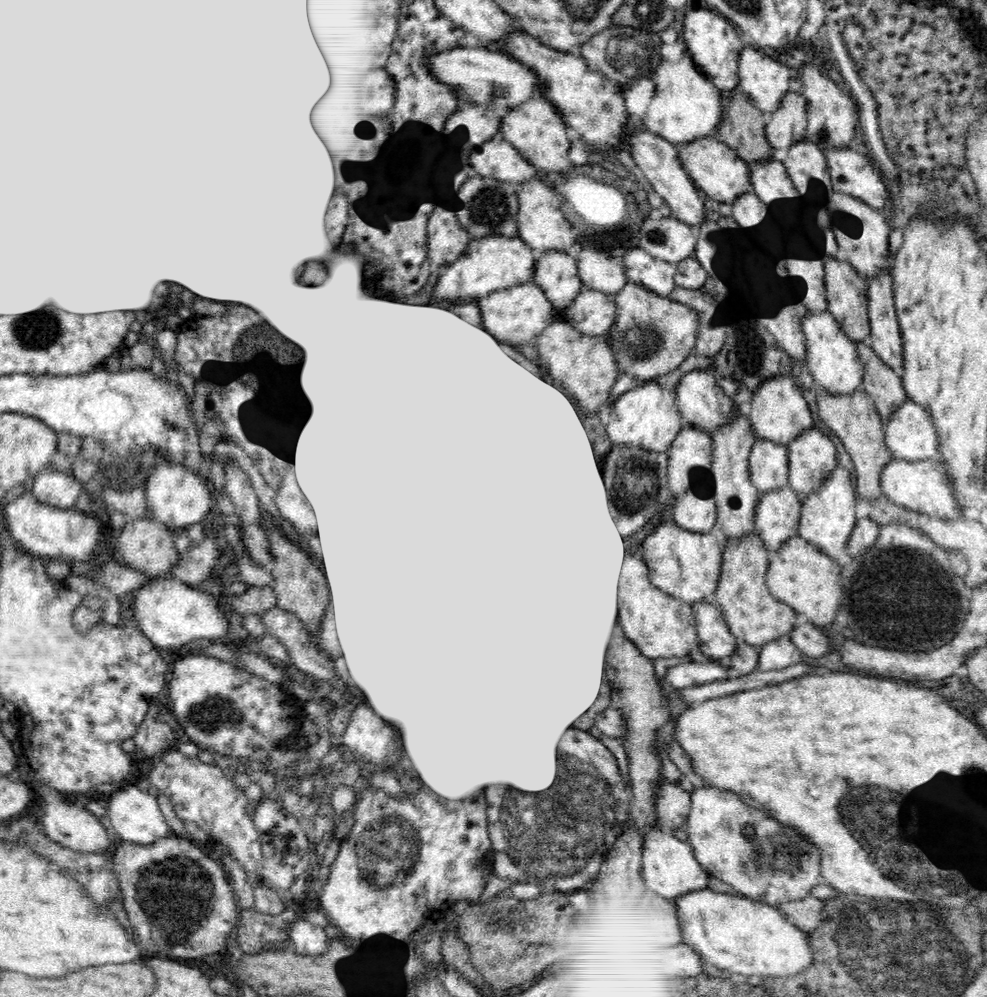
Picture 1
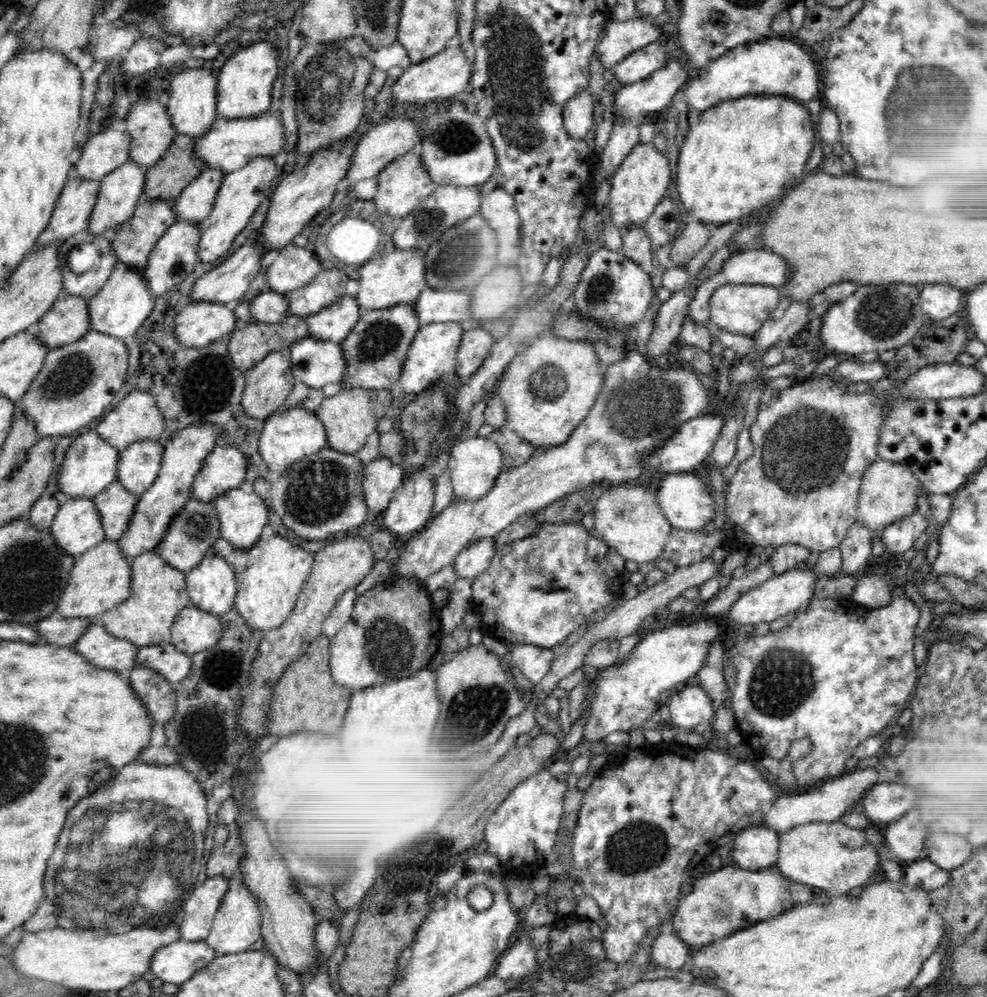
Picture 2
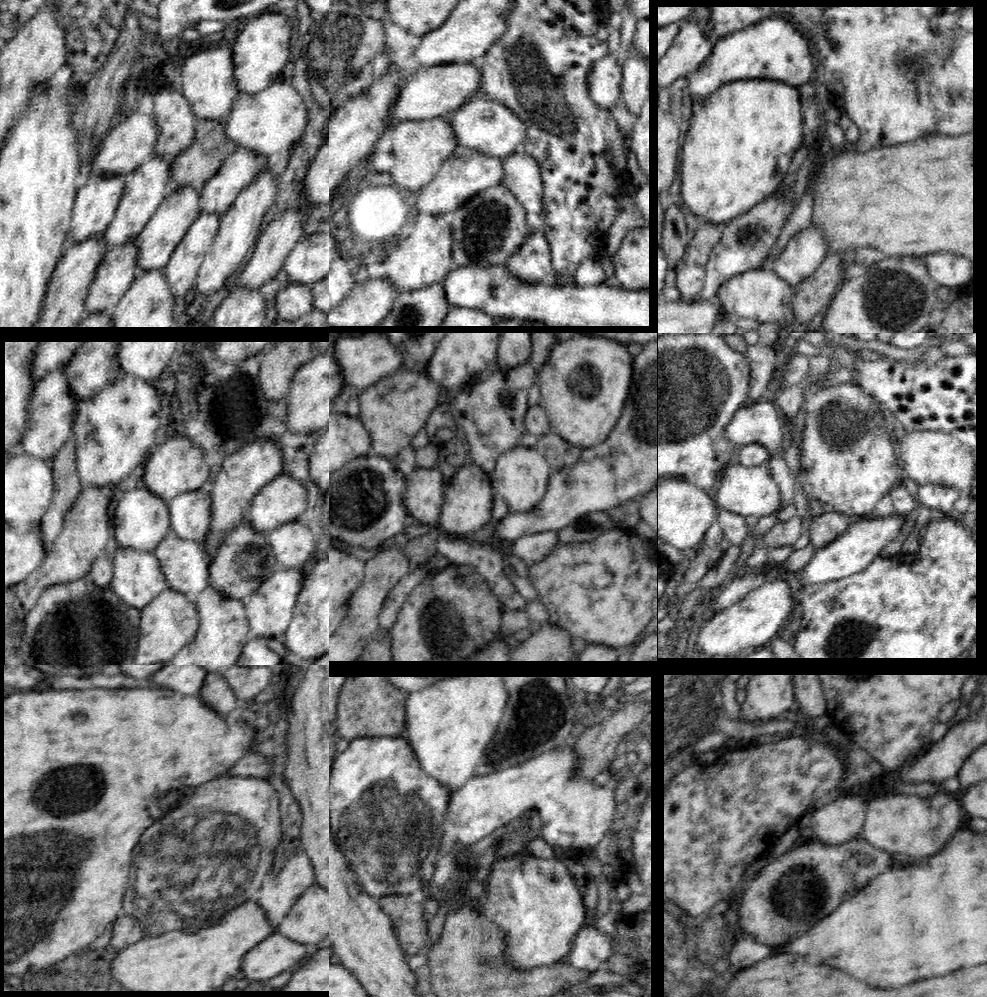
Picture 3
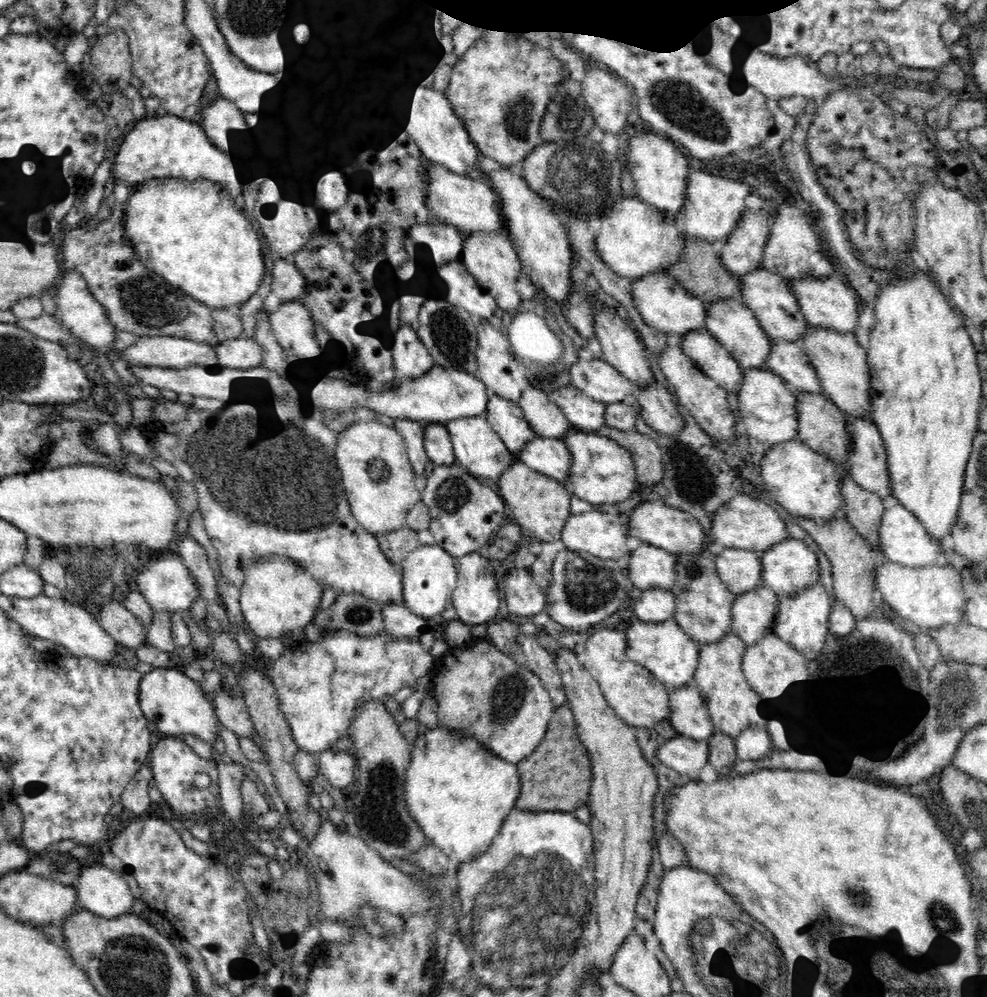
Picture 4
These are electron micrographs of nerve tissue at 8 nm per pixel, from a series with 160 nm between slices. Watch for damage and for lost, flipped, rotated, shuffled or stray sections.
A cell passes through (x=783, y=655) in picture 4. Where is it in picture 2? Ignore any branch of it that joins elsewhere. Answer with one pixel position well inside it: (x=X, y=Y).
(x=101, y=580)

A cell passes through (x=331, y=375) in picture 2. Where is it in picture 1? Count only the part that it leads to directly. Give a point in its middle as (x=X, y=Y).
(x=594, y=313)

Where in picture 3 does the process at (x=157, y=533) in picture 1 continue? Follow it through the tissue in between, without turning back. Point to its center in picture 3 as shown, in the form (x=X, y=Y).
(x=826, y=529)

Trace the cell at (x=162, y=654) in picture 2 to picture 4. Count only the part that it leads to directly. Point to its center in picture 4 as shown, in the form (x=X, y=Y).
(x=687, y=756)

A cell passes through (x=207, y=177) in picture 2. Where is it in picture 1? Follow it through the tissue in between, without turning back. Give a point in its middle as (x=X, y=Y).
(x=712, y=166)

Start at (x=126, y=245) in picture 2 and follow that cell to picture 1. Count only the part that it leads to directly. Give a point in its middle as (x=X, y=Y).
(x=769, y=183)

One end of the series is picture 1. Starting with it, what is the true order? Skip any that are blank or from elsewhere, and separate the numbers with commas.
1, 4, 3, 2

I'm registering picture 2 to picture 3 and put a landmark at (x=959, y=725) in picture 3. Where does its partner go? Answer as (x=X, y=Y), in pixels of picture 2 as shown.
(x=875, y=760)

